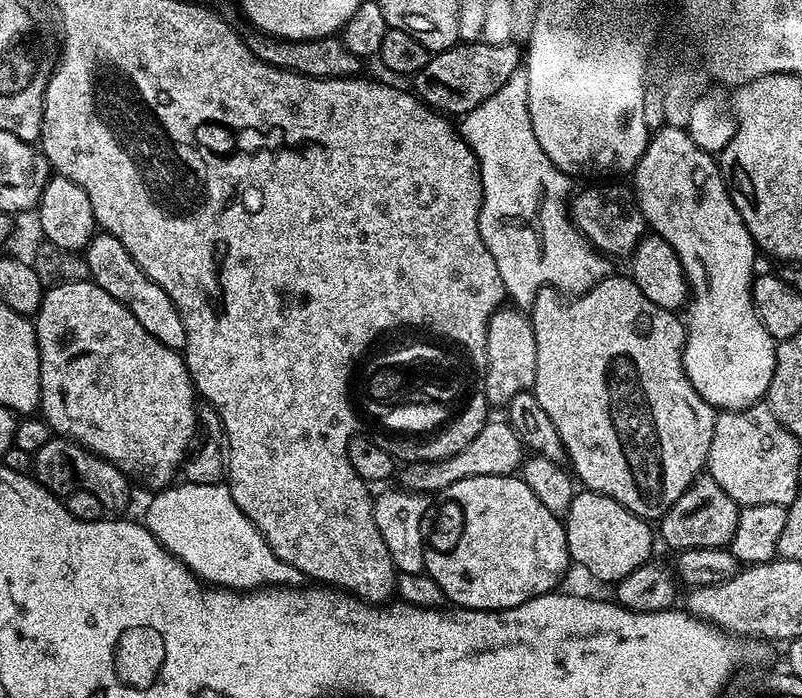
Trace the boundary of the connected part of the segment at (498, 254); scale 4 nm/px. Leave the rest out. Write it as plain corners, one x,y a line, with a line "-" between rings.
521,66
510,74
506,86
490,98
483,100
474,110
459,121
458,131
465,142
472,147
472,152
480,164
482,178
482,206
480,207
480,233
482,242
486,242
486,250
494,254
494,262
498,262
498,274
502,274
502,286
507,299
521,310
531,309
536,302
540,289
547,286
555,288
569,297
581,296
595,284
609,275
609,257
596,251
592,243
577,230
570,215
570,177
567,172
558,170
550,158
538,146
538,138
534,138
534,126
530,126
530,110
528,109
528,69

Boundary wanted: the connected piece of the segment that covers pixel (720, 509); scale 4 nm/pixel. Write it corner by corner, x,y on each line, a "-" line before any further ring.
701,474
696,477
691,485
684,491
682,496
678,498
670,510
666,510
666,514
660,517
658,521
658,536
665,540
670,547
675,550
683,550
685,548
728,548
732,543
734,529
738,526
738,514
741,505
734,502
734,498
730,498
730,494
726,494
726,490
722,490
722,486
718,486
718,482
714,482
714,478
707,474

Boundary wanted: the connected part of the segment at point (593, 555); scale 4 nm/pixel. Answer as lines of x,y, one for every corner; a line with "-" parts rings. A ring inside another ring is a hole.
587,490
577,491
576,497
570,502
570,506
568,507
566,515
563,517
562,523
564,525
564,533
566,534
566,542
568,543
569,557
571,557
575,563
577,560
577,562
580,563
581,566
584,567
585,570
588,571
589,574
596,580
609,580
609,582
615,582
622,578
626,578
626,574
630,574
630,570
638,570
638,566
649,563
651,556
648,555
652,552
652,536
654,540
653,529
652,532
648,529
651,528
649,521
643,520
641,516
635,516
635,514
633,514
630,510
626,510
626,506
622,506
618,502
614,502
614,498
604,496
600,492
590,492

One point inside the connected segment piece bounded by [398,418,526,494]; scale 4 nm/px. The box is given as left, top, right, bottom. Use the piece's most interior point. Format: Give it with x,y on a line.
495,451

